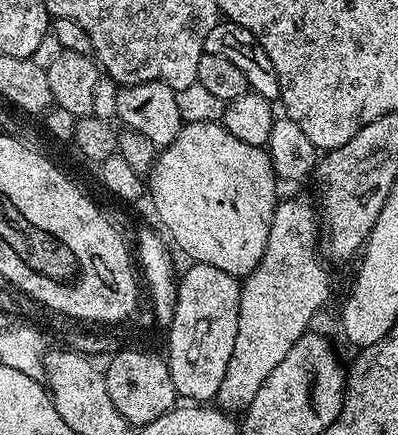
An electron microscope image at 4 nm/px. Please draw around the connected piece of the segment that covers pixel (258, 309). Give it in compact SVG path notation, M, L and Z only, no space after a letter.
M298 197L291 201L279 200L274 206L272 227L268 231L268 247L264 247L260 263L256 263L254 270L241 282L236 343L232 343L232 359L228 359L228 371L224 371L224 383L220 383L216 398L223 410L245 410L252 399L256 399L260 383L264 383L264 379L268 379L268 375L275 369L276 363L280 363L280 359L292 351L292 343L296 343L296 339L300 339L311 328L310 320L330 297L330 273L325 267L327 268L320 256L320 217L315 206L313 209L308 202L301 201Z

